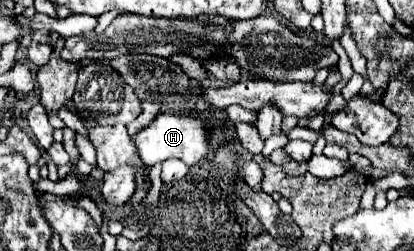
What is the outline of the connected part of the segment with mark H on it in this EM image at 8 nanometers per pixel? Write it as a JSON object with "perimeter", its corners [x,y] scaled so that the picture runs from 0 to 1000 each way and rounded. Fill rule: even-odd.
{"perimeter":[[[396,446],[357,510],[348,510],[338,542],[329,542],[329,590],[353,661],[372,661],[377,645],[396,645],[406,629],[430,629],[454,661],[464,661],[507,622],[507,534],[522,510],[551,510],[551,494],[517,470],[493,486],[488,470],[473,462],[430,462],[430,454]]]}

